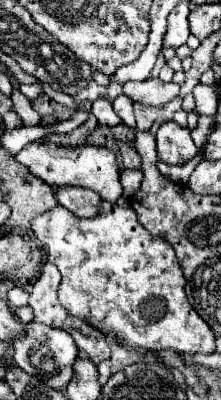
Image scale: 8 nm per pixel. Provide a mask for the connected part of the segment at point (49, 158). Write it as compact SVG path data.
M44 140L28 142L18 154L16 160L24 164L34 176L44 180L46 184L58 188L58 186L80 186L88 188L100 194L102 200L116 202L122 196L122 184L120 184L120 168L116 162L116 154L104 146L56 146L48 144Z

